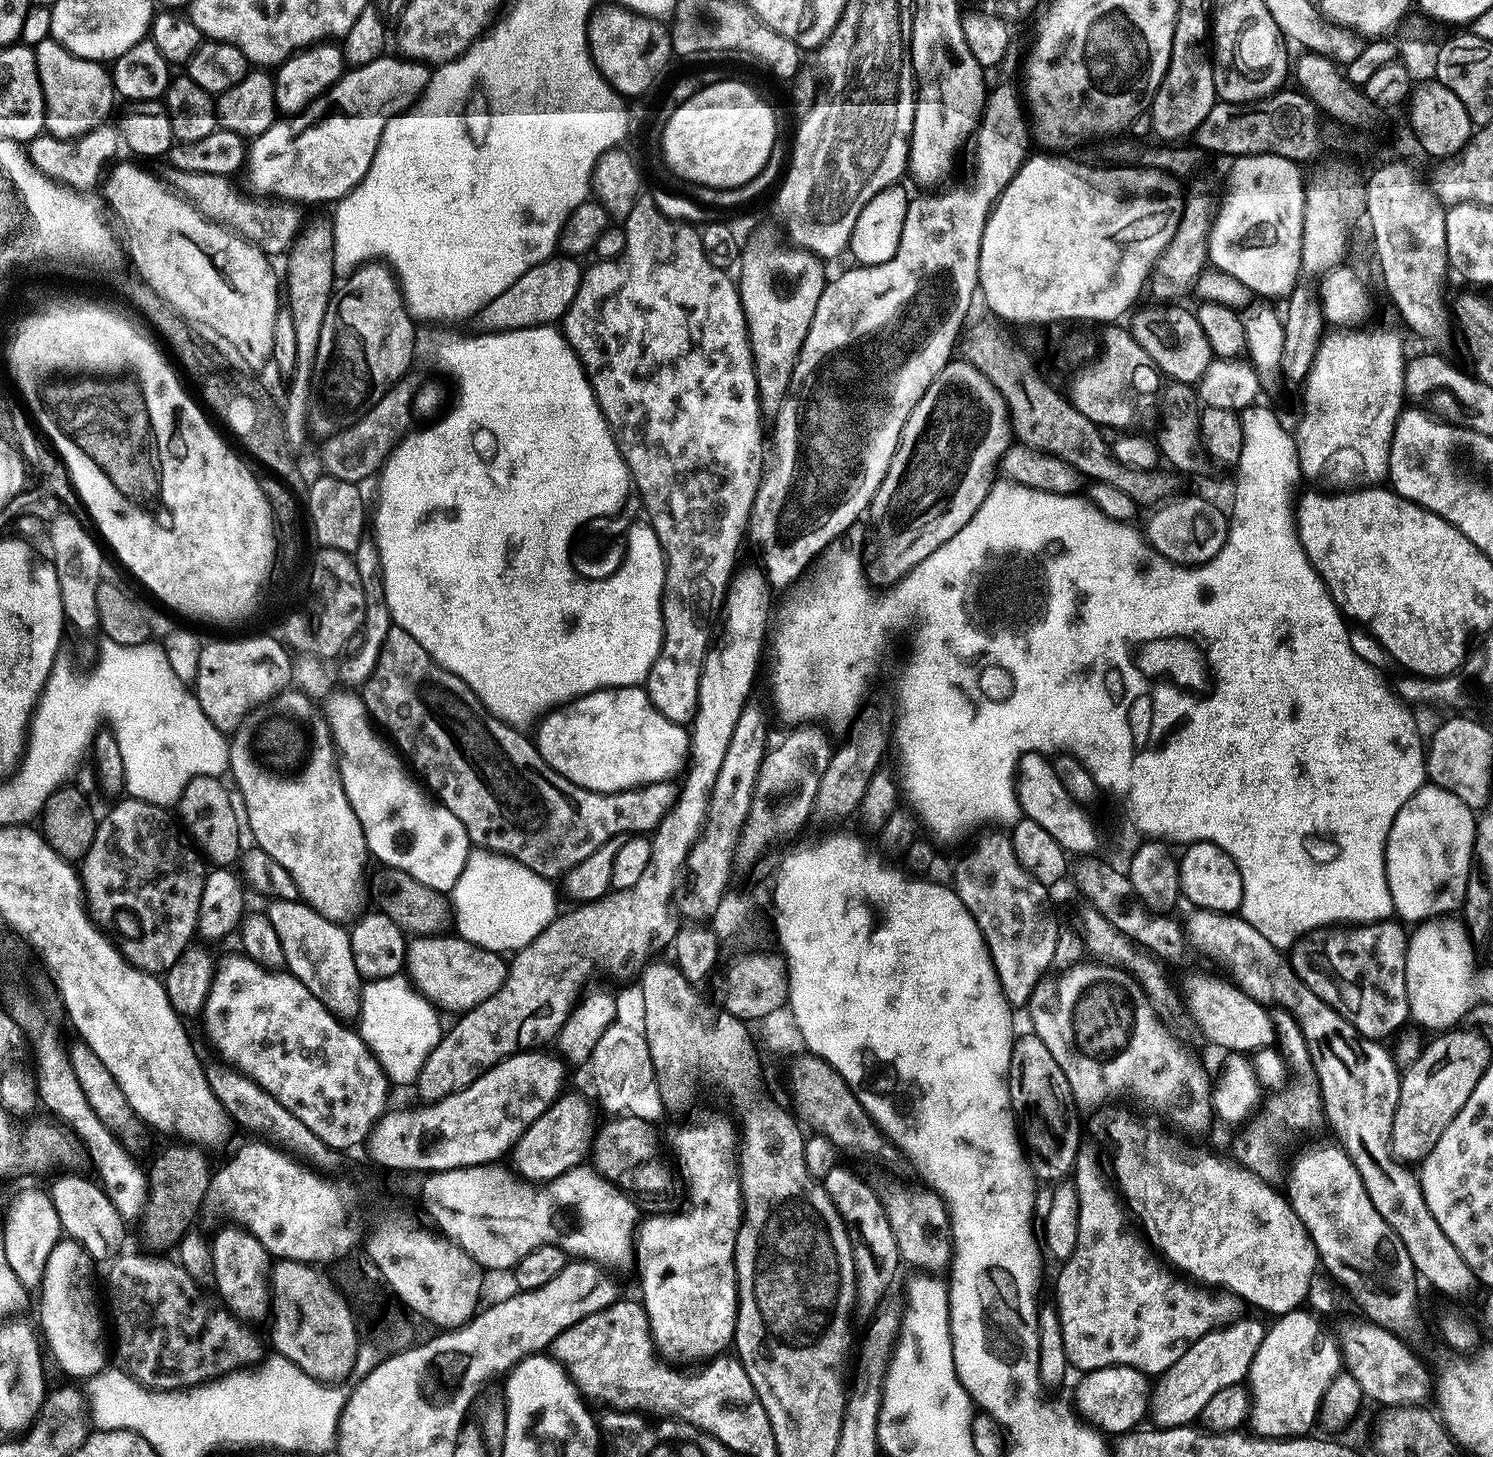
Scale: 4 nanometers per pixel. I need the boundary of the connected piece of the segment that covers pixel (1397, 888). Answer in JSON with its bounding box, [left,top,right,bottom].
[1384,783,1477,922]

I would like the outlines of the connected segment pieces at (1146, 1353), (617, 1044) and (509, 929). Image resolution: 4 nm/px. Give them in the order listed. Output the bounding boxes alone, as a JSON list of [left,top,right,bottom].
[[1054,1236,1220,1374],[588,1023,665,1123],[450,838,555,946]]

